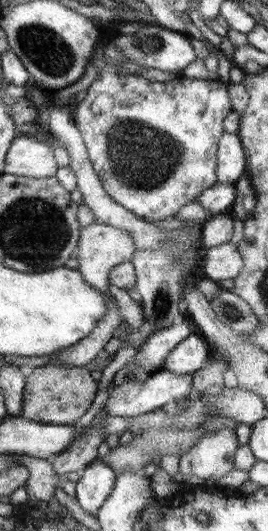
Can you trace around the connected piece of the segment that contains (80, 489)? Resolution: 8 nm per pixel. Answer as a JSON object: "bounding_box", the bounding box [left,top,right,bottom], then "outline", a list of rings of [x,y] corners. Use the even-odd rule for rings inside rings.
{"bounding_box":[76,462,117,515],"outline":[[[92,462],[88,466],[80,480],[76,482],[77,503],[89,514],[94,515],[101,508],[102,503],[110,496],[117,474],[106,466],[104,462]]]}

